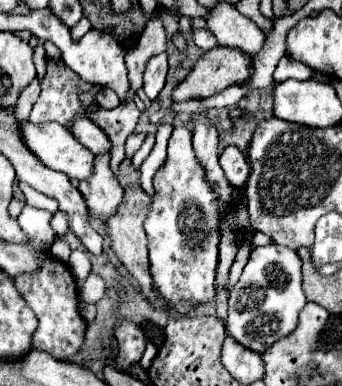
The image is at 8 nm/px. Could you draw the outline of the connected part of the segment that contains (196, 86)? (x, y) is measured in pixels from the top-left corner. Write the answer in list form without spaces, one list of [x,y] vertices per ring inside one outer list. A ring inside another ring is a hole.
[[[214,48],[212,52],[206,52],[186,80],[176,86],[172,100],[202,100],[222,92],[226,86],[244,82],[248,78],[248,60],[250,56],[244,56],[244,52],[236,52],[234,48]]]

